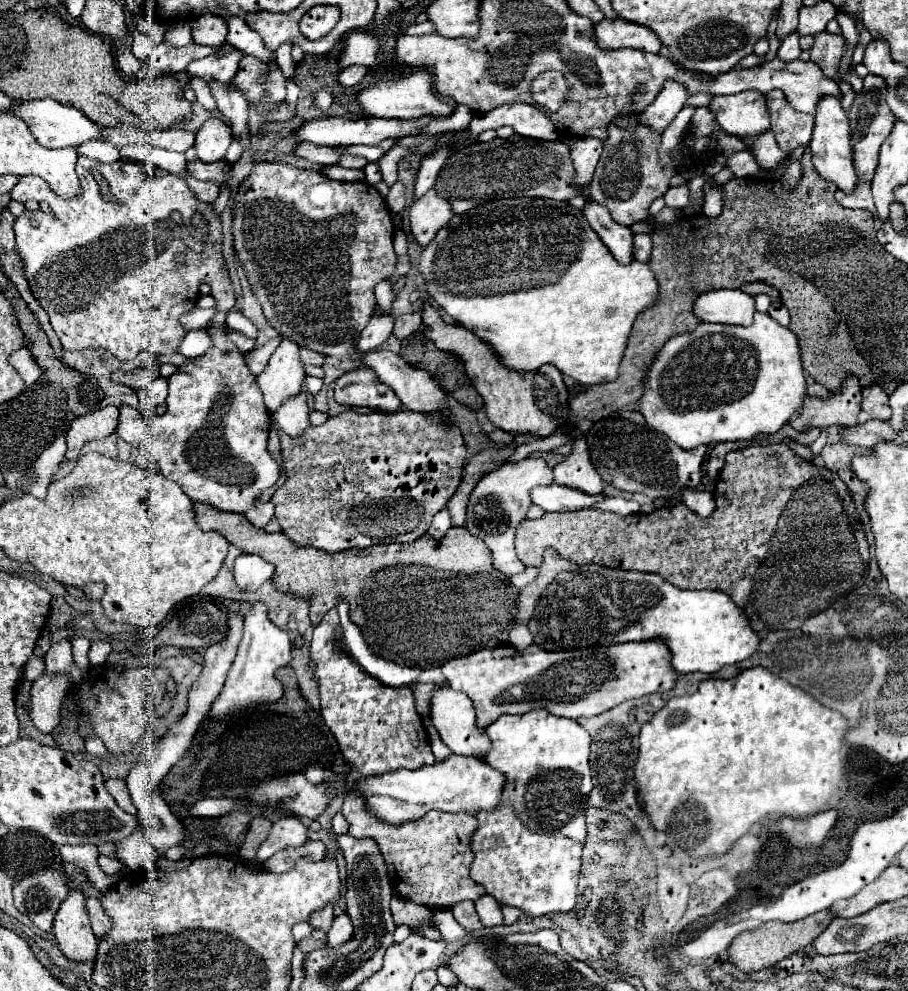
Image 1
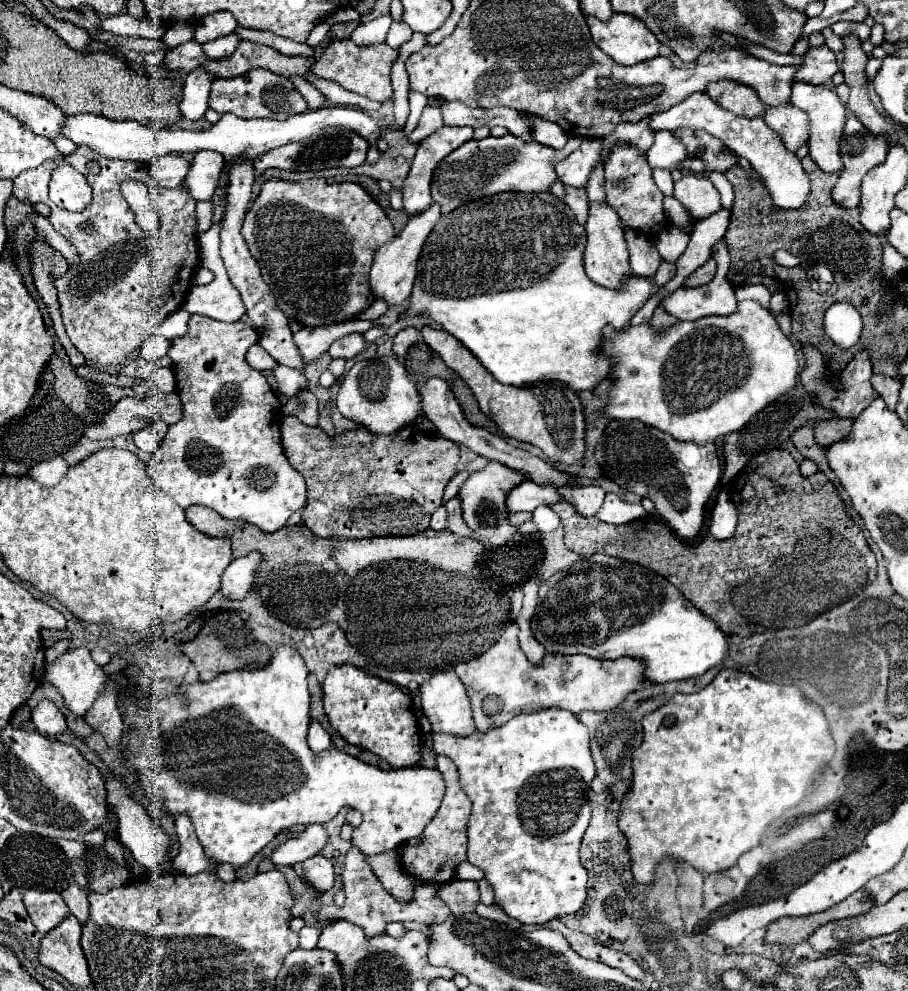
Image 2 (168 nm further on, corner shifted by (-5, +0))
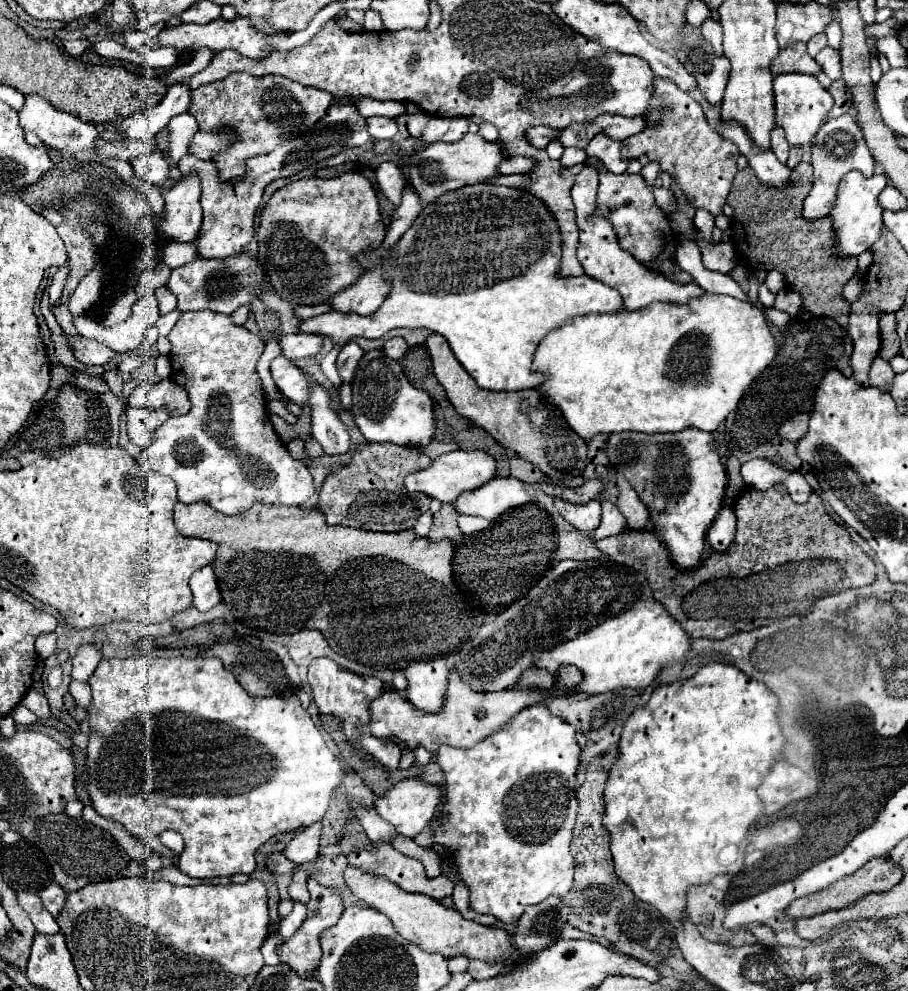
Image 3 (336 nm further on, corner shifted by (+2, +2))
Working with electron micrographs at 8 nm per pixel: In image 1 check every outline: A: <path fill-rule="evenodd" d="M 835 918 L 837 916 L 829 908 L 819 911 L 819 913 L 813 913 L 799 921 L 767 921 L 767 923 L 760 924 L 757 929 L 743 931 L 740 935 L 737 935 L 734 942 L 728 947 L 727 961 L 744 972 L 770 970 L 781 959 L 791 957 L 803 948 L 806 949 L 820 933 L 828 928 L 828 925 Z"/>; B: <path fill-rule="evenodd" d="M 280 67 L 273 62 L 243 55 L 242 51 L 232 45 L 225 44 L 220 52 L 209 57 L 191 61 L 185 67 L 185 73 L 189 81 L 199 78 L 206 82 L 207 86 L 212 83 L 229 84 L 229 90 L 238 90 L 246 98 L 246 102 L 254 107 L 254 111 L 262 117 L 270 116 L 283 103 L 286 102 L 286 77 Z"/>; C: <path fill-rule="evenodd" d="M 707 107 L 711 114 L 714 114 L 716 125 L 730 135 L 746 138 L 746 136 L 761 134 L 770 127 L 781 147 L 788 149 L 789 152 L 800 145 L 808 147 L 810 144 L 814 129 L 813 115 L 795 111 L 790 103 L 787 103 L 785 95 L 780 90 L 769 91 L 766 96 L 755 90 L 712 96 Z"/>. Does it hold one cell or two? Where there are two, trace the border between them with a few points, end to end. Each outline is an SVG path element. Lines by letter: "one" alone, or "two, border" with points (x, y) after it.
A: one
B: two, border (244, 55), (240, 59), (235, 75), (229, 83)
C: two, border (765, 96), (764, 101), (770, 126)

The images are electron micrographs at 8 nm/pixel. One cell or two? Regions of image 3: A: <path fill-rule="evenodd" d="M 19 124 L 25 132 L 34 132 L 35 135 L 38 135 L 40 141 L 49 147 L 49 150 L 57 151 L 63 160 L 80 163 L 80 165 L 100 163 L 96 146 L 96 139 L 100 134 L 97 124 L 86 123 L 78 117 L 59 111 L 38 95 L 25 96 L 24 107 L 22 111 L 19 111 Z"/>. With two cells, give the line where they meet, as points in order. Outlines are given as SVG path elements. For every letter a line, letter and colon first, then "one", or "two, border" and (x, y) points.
A: one

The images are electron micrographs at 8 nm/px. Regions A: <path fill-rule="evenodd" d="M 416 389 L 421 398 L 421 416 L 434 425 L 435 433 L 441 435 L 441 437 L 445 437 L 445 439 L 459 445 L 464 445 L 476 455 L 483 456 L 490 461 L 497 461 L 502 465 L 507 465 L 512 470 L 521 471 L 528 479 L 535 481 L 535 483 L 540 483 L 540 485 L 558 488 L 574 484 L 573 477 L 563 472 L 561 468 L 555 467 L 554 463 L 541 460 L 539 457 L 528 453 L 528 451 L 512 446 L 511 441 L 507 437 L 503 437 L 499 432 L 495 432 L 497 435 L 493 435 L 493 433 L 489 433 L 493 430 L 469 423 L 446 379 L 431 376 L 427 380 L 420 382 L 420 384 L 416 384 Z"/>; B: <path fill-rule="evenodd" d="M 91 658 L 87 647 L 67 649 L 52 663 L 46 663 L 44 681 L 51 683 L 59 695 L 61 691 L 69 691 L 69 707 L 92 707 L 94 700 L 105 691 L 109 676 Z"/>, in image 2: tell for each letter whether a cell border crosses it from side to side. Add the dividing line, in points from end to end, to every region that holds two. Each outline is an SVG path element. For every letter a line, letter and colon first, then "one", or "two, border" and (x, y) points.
A: one
B: one

